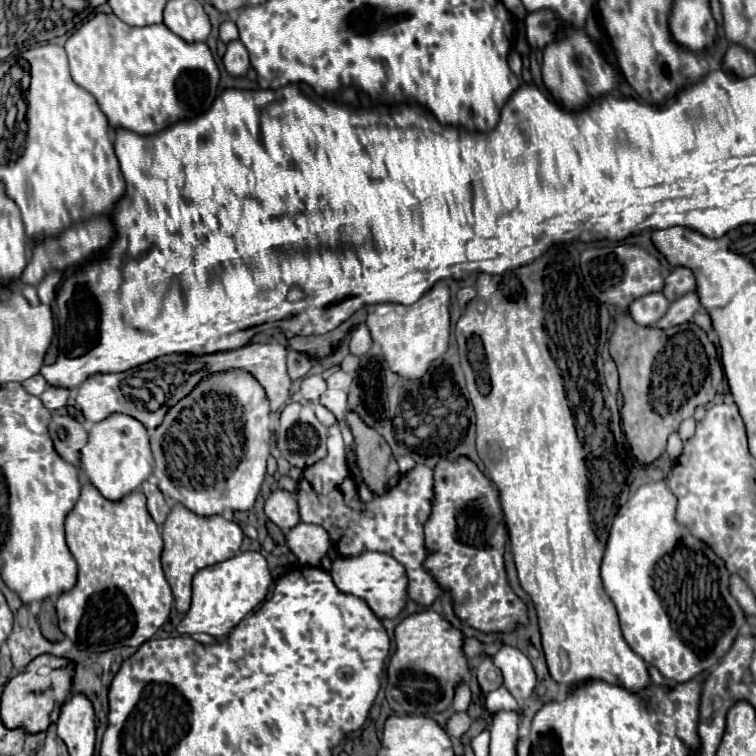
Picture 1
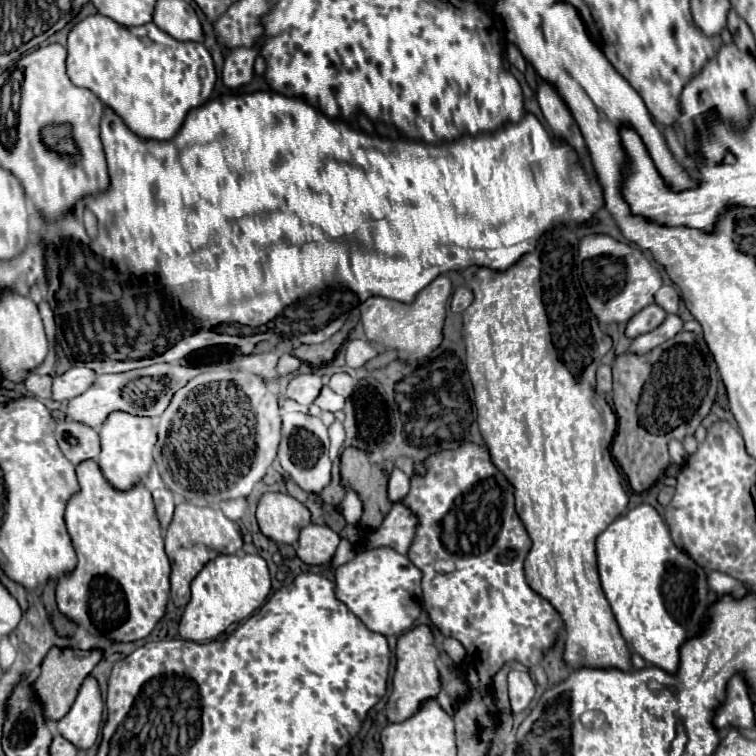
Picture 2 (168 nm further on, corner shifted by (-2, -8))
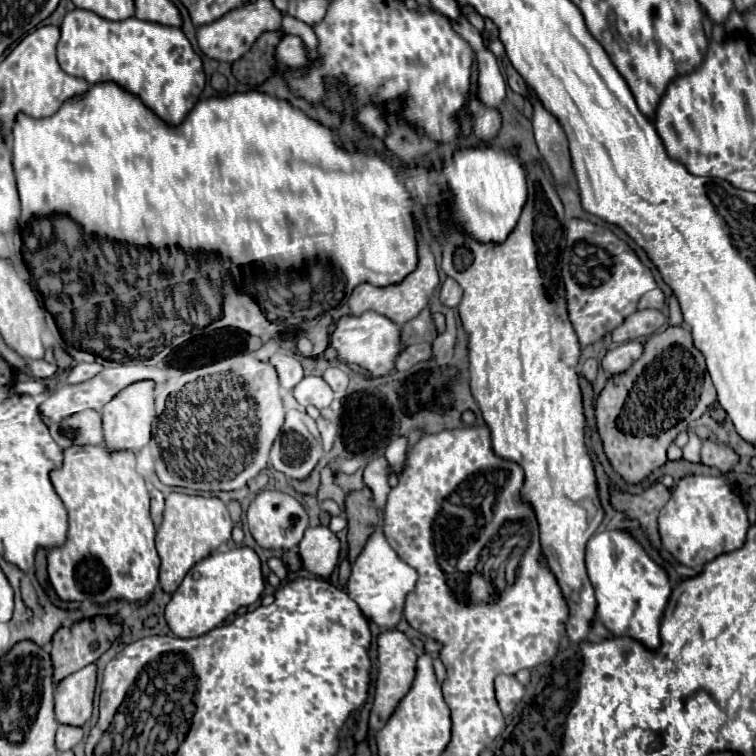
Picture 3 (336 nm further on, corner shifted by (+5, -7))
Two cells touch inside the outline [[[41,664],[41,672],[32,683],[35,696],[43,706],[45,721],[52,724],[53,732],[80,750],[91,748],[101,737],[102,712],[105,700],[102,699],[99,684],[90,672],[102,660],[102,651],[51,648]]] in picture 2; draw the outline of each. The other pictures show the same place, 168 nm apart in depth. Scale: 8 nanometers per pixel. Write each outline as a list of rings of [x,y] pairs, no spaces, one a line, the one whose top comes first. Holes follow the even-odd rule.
[[[51,648],[47,656],[44,657],[41,664],[41,672],[32,683],[32,689],[35,696],[43,706],[43,715],[45,721],[51,724],[58,723],[73,704],[77,696],[81,683],[90,675],[96,664],[102,660],[102,651],[98,650],[77,650],[77,649],[59,649]]]
[[[87,676],[69,712],[58,723],[52,724],[53,732],[74,744],[78,751],[91,748],[101,737],[101,717],[105,709],[105,700],[101,695],[95,677]]]

